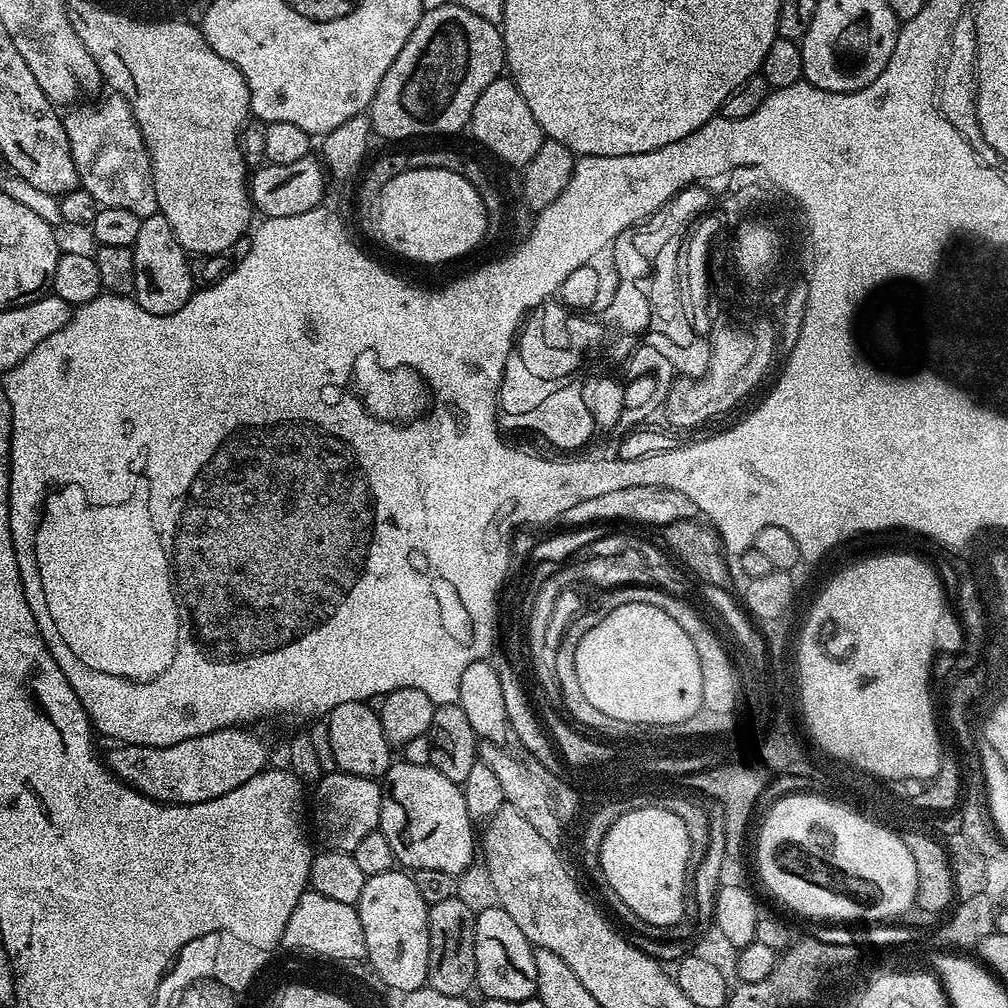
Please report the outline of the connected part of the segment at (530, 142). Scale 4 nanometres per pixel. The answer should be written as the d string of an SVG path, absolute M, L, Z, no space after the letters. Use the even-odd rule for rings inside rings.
M497 78L486 86L486 90L482 90L478 102L474 102L470 132L476 135L482 147L489 148L498 159L517 166L528 164L546 139L534 114L530 114L530 106L526 106L526 98L522 98L518 86L510 78Z

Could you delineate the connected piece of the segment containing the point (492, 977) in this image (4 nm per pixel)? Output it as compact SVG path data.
M499 906L479 909L474 926L474 962L476 963L475 987L480 996L489 1000L518 1002L536 996L538 970L534 946L522 934L518 922Z

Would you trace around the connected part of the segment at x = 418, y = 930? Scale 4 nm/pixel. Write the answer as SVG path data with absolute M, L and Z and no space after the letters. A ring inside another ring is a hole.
M404 870L369 876L362 886L358 911L362 934L366 934L366 960L378 970L382 982L392 992L407 994L428 983L428 905L418 894L415 879Z

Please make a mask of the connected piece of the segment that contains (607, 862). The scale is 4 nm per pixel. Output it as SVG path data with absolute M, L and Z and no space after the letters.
M666 806L630 810L610 826L598 851L599 875L631 915L659 928L670 928L685 919L684 883L688 880L688 859L693 859L694 853L686 823L677 814Z

